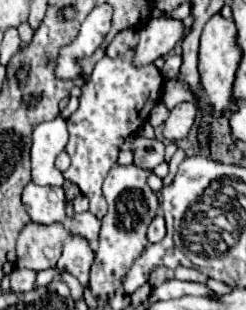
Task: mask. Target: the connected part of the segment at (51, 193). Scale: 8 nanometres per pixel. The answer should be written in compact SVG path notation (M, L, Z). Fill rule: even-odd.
M28 183L22 193L22 203L34 223L50 225L66 219L66 197L62 187L42 187Z

